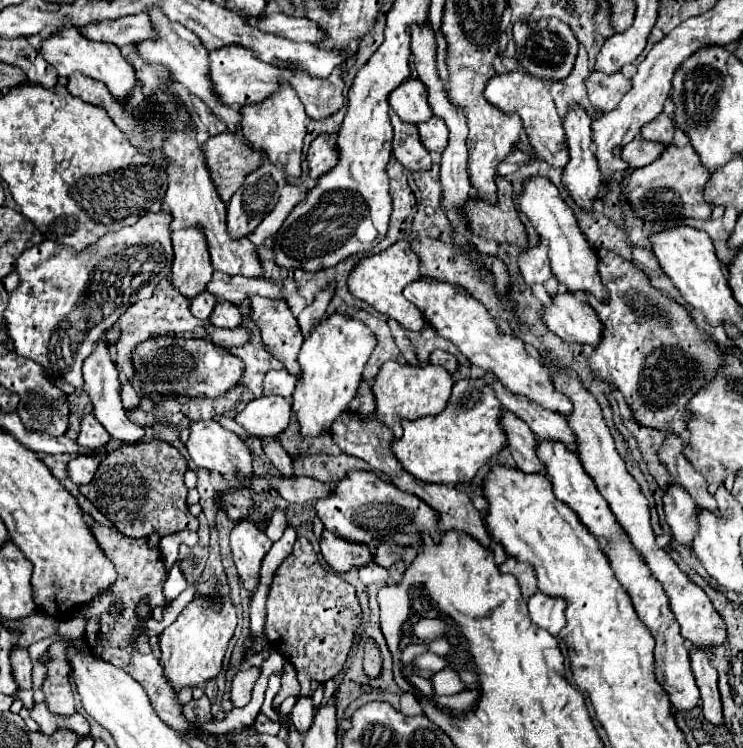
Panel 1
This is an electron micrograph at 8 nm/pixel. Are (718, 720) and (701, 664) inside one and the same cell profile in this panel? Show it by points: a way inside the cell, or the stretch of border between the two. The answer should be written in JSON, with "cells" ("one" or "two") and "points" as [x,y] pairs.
{"cells":"one","points":[[714,691],[706,666]]}

